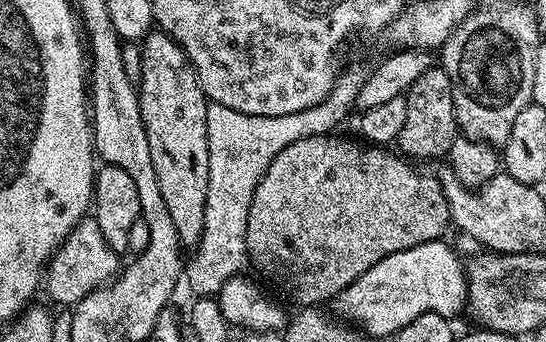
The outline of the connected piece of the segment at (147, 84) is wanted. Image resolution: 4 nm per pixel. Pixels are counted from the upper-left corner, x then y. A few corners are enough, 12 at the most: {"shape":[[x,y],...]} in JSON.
{"shape":[[141,39],[136,86],[183,247],[204,232],[208,99],[182,47]]}

